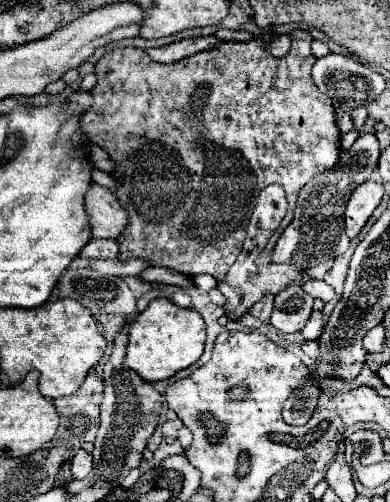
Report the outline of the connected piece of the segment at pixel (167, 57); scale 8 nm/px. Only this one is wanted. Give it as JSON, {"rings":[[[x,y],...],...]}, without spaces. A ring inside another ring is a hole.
{"rings":[[[211,35],[211,37],[195,37],[195,39],[183,39],[177,43],[171,43],[167,47],[159,47],[159,49],[147,49],[149,57],[153,61],[159,63],[177,63],[189,55],[195,55],[199,51],[207,51],[213,49],[217,43],[221,43],[219,37]]]}

